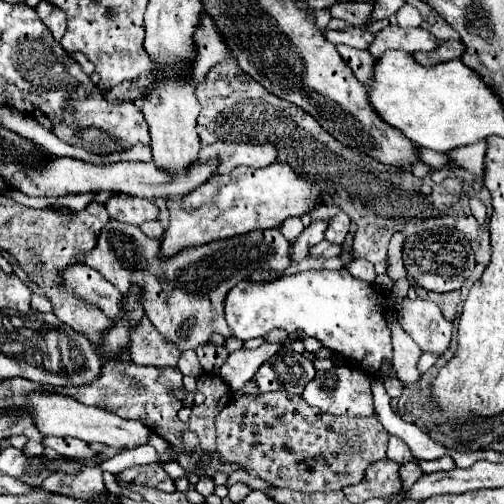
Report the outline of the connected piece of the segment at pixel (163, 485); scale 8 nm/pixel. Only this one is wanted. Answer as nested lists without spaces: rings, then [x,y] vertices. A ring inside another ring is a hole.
[[[159,462],[131,466],[125,472],[121,472],[119,476],[123,480],[131,480],[131,482],[137,482],[137,484],[159,488],[163,492],[175,492],[175,482],[167,476],[167,472],[163,470],[163,466]]]

